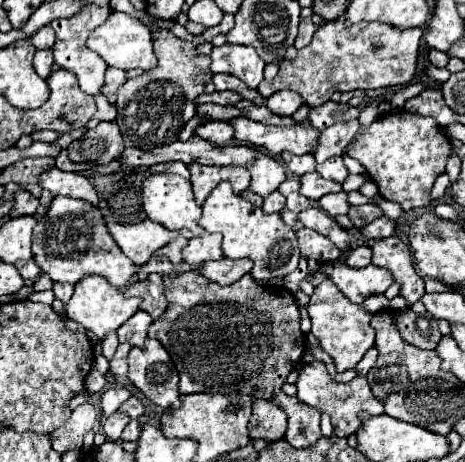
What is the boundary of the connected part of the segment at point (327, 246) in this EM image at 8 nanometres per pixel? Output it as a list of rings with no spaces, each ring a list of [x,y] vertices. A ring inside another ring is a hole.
[[[299,228],[297,240],[299,240],[299,250],[303,258],[313,258],[319,262],[337,262],[341,258],[341,250],[329,238],[309,228]]]

